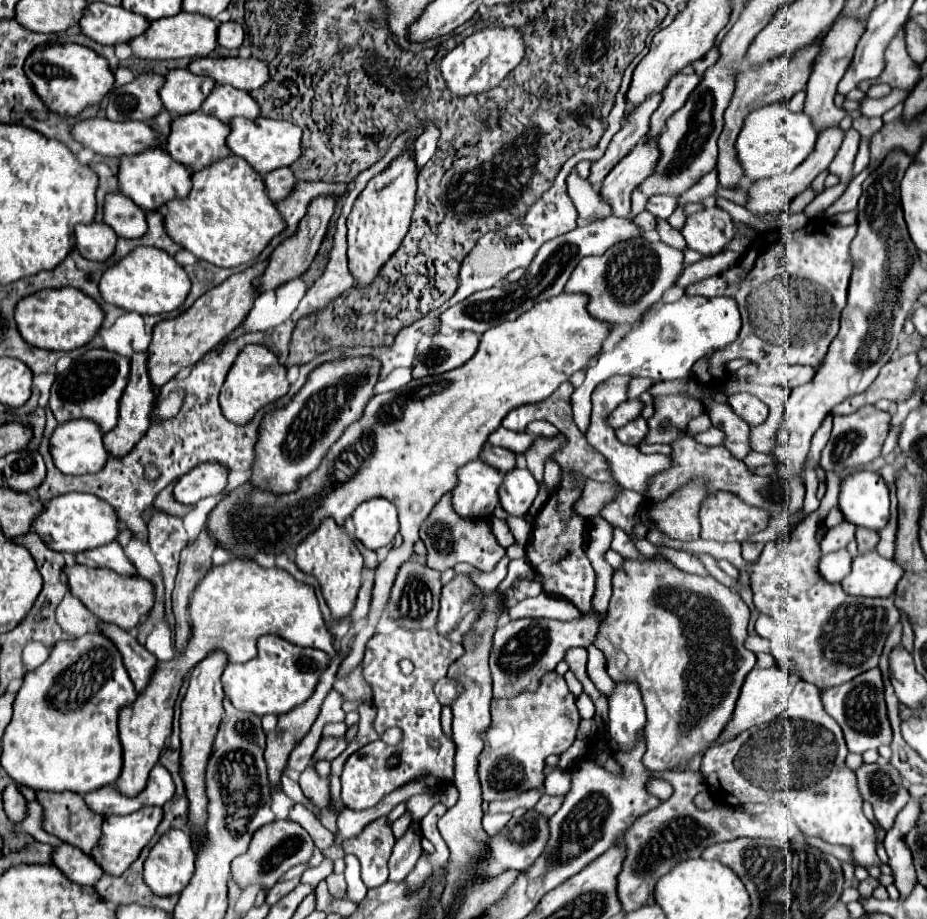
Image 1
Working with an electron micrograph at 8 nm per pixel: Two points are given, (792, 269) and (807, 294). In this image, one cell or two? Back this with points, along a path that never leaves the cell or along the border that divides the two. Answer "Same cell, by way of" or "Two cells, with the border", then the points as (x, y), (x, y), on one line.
Same cell, by way of (799, 283)

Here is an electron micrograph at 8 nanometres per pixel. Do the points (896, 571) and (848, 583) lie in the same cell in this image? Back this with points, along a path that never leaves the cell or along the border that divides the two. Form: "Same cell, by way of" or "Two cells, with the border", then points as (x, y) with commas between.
Same cell, by way of (872, 582)

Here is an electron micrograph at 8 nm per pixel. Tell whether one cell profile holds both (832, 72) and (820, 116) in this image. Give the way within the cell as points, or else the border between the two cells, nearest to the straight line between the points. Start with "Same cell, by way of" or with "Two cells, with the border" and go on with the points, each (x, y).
Same cell, by way of (823, 114)

